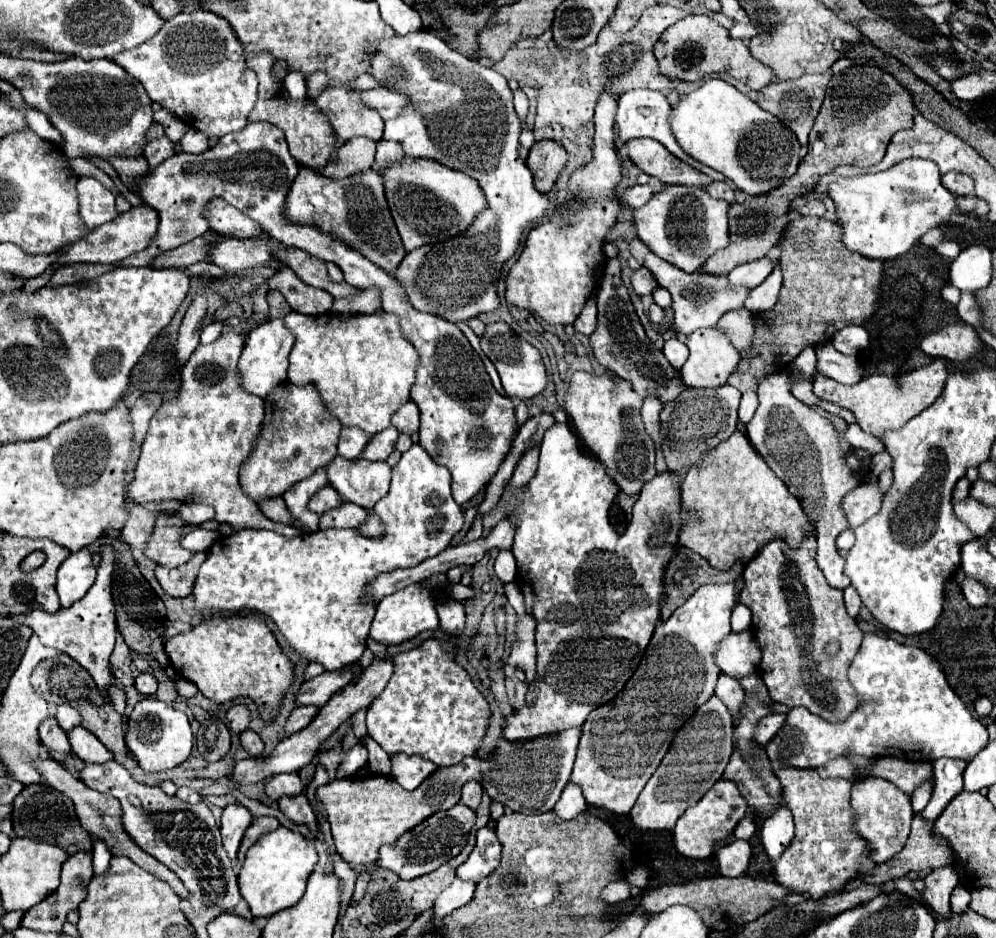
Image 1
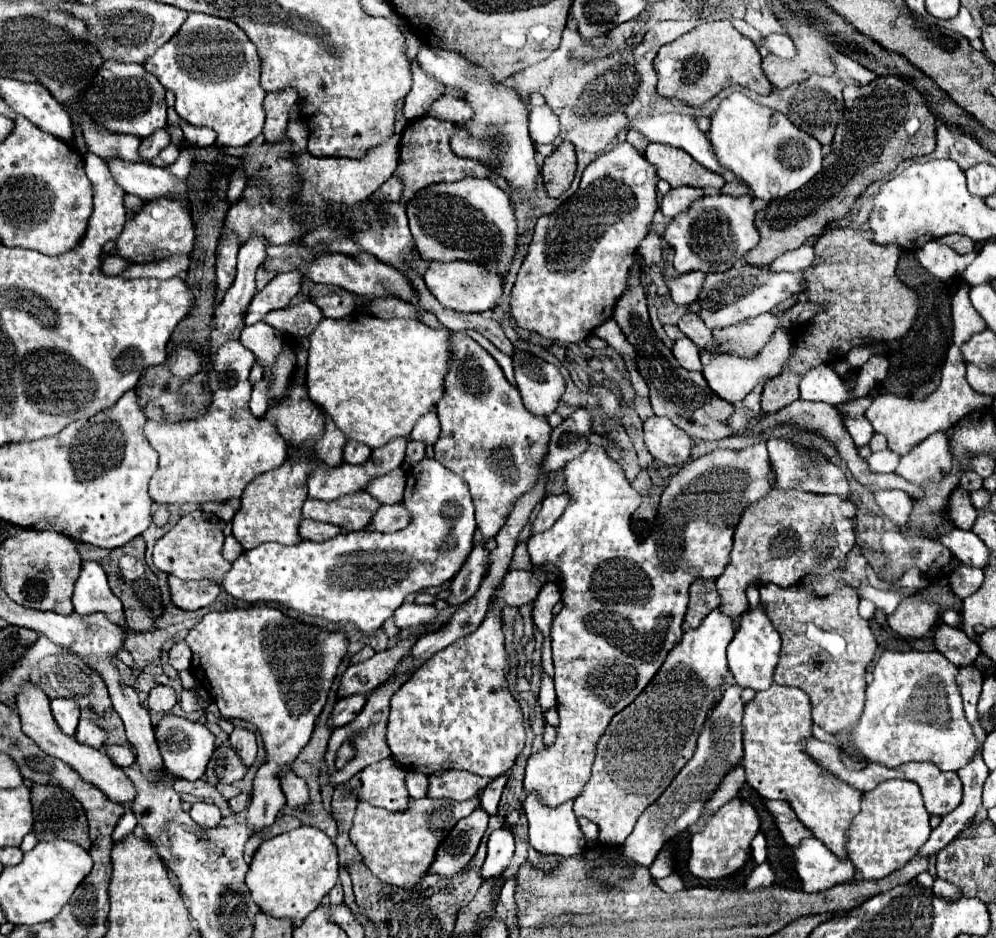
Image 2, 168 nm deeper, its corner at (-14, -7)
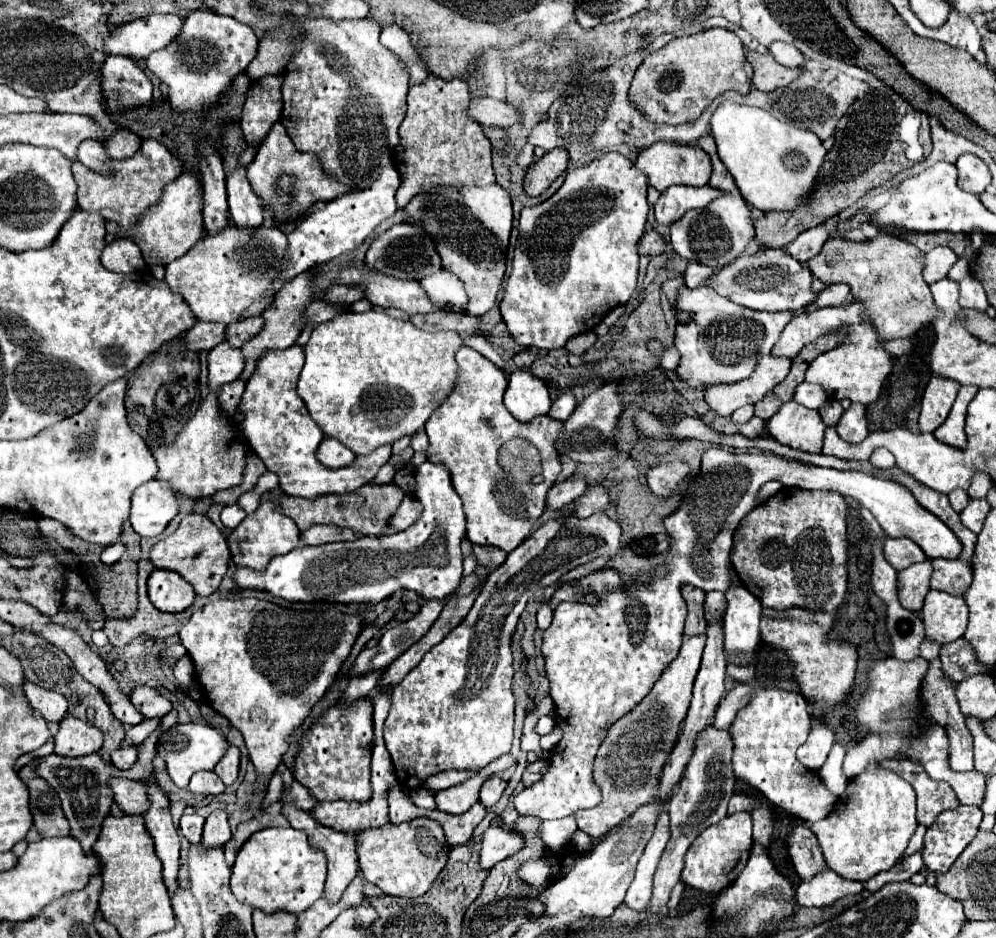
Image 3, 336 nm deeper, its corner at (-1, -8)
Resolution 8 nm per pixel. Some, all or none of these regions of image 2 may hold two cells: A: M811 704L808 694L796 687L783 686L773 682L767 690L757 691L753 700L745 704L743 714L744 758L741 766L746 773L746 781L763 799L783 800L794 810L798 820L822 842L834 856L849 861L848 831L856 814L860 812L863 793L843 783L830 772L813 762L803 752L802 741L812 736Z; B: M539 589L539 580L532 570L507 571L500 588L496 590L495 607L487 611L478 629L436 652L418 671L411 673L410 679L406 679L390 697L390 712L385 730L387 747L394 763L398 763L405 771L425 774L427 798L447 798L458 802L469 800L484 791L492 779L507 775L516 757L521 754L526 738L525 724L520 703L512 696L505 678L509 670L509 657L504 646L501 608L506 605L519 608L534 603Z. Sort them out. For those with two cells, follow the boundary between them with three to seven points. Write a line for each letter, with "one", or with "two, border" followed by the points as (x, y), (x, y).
A: one
B: two, border (426, 776), (437, 769), (453, 768), (493, 778)

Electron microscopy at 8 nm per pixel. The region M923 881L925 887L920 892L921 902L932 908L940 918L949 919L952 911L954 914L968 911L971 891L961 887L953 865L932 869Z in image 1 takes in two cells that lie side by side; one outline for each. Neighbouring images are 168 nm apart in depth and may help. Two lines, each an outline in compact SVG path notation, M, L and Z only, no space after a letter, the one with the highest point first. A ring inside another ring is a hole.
M953 865L932 869L924 877L924 889L920 892L921 902L932 908L940 918L951 916L950 898L954 888L959 886L959 877Z
M961 885L954 888L950 898L950 907L954 914L962 914L968 911L971 900L971 891Z

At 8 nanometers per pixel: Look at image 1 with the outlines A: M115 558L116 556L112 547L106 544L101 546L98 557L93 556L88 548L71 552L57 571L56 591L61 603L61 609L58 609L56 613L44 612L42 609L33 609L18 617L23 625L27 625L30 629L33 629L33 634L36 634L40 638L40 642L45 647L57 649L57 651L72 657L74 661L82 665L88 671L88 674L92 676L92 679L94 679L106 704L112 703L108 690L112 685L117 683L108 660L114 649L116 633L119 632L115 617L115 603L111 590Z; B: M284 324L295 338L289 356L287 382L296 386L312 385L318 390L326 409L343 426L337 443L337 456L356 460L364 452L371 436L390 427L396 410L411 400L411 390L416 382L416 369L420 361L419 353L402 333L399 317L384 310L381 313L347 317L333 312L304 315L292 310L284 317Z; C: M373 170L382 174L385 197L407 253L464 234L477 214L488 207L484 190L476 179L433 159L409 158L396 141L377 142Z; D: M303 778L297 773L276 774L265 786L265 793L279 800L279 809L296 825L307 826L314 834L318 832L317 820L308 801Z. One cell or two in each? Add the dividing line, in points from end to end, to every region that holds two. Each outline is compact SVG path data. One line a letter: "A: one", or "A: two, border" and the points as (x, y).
A: two, border (97, 557), (95, 563), (96, 575), (91, 587), (79, 599), (69, 606), (61, 608)
B: two, border (343, 427), (357, 426), (370, 436)
C: two, border (408, 157), (402, 161), (396, 161), (380, 171)
D: two, border (304, 785), (297, 795), (285, 795), (278, 799)

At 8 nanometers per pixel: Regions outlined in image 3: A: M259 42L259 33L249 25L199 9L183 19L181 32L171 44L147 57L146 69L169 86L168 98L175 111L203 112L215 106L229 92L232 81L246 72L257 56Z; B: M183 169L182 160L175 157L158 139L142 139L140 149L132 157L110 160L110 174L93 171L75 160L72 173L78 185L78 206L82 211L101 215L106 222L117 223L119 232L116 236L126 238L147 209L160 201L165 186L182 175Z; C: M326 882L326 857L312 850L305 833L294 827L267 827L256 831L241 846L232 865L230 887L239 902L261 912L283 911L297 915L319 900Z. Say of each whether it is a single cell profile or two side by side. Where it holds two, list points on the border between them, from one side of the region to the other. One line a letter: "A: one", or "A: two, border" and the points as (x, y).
A: one
B: one
C: one

